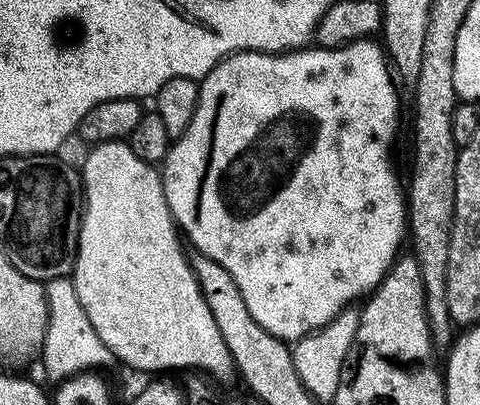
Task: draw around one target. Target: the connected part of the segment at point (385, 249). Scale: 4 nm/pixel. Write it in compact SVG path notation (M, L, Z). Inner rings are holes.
M362 39L348 41L338 49L306 47L287 53L246 51L229 54L218 61L206 77L200 78L201 90L195 115L183 136L170 144L163 162L166 182L172 183L176 177L201 177L201 194L197 197L196 252L215 259L215 263L231 271L231 279L235 279L239 286L239 295L243 295L243 303L247 303L247 311L251 311L255 323L286 343L294 343L323 328L352 302L349 301L352 297L372 293L397 260L402 252L401 240L404 242L407 237L407 197L389 162L389 144L397 133L397 89L393 86L395 77L387 64L387 54L375 42L373 39Z

